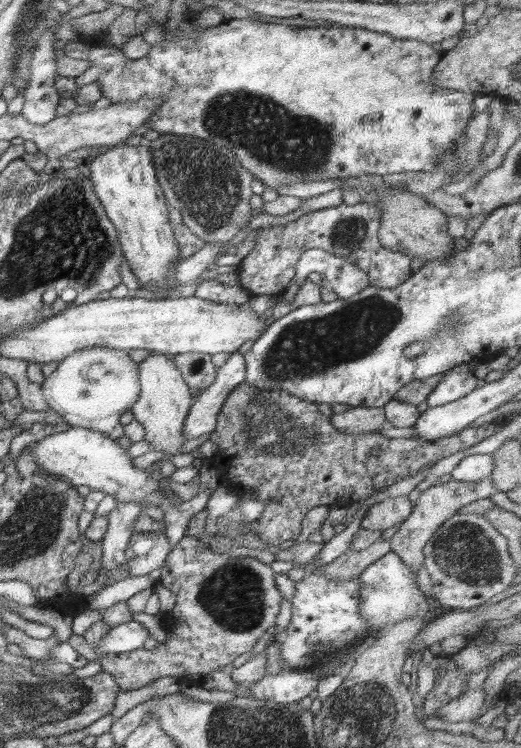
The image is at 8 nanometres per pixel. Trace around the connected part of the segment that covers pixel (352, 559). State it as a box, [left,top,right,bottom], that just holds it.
[312,538,391,581]

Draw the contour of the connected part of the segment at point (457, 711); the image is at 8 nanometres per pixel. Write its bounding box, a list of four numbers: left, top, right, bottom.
[436,685,486,722]

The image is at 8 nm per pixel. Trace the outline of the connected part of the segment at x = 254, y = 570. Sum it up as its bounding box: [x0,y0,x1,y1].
[99,536,282,690]

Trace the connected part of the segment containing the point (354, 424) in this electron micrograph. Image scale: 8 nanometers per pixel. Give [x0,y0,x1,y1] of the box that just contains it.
[329,407,389,434]

